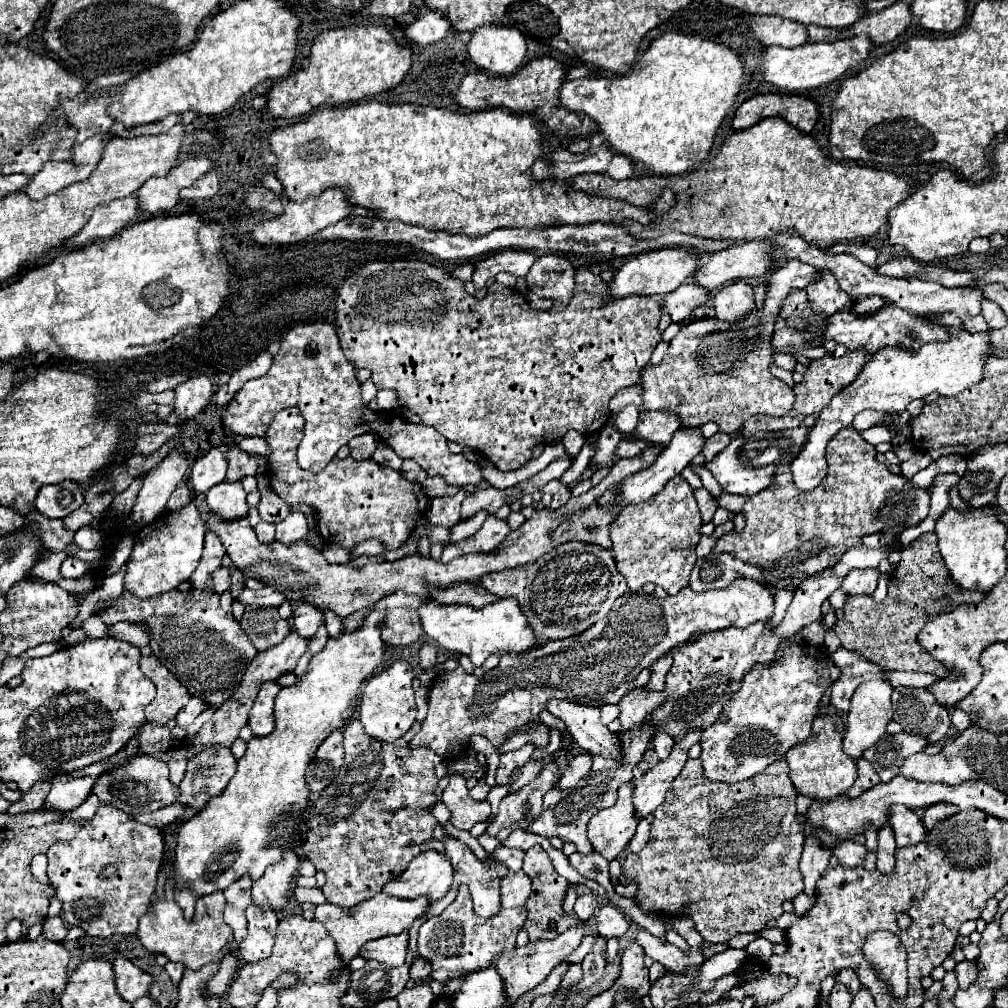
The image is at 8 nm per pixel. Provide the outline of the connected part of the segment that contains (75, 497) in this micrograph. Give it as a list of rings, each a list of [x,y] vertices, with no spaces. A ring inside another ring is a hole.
[[[64,481],[64,483],[56,483],[56,485],[44,485],[38,491],[34,507],[44,517],[62,519],[68,513],[72,513],[74,509],[78,509],[82,503],[84,503],[84,497],[82,497],[80,485],[72,483],[72,481]]]

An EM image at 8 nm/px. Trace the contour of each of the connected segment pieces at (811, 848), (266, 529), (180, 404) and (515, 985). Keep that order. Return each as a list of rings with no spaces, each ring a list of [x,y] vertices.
[[[808,839],[804,843],[804,851],[802,851],[802,859],[800,859],[800,871],[804,877],[804,893],[806,895],[816,893],[816,883],[822,877],[822,873],[826,871],[830,855],[832,853],[828,849],[822,849],[816,839]]]
[[[260,521],[254,531],[258,535],[258,541],[274,541],[274,523],[266,523],[266,521]]]
[[[204,375],[190,377],[186,383],[180,383],[174,389],[174,393],[176,393],[174,413],[180,419],[194,419],[210,403],[212,383]]]
[[[582,921],[580,925],[570,927],[564,935],[558,935],[558,937],[552,939],[552,941],[530,941],[530,943],[524,945],[524,947],[514,947],[512,951],[500,955],[500,959],[498,959],[494,965],[496,965],[496,969],[500,971],[500,975],[502,975],[502,979],[504,979],[504,983],[506,983],[506,987],[508,987],[508,995],[510,995],[512,1003],[514,1003],[520,995],[524,995],[526,991],[534,989],[540,981],[544,981],[544,979],[548,977],[548,973],[550,973],[560,961],[564,961],[564,957],[568,957],[572,951],[576,951],[578,945],[580,945],[580,941],[582,941],[582,937],[584,937],[586,933],[588,933],[588,923]]]

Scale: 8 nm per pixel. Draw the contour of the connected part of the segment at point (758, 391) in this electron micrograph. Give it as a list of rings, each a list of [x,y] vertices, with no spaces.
[[[790,259],[772,273],[772,277],[768,281],[766,301],[764,301],[762,311],[758,311],[758,315],[756,315],[756,311],[752,311],[744,321],[732,323],[732,329],[704,333],[704,335],[698,335],[698,327],[704,327],[698,323],[698,319],[682,325],[680,333],[670,341],[668,353],[664,355],[662,363],[646,365],[644,371],[640,371],[640,385],[644,389],[644,393],[642,393],[644,409],[674,413],[680,417],[682,427],[698,427],[708,421],[714,421],[720,427],[720,431],[728,433],[728,435],[738,433],[742,429],[744,421],[750,419],[752,415],[758,415],[758,413],[772,415],[772,417],[786,415],[794,405],[794,391],[784,381],[774,377],[770,371],[770,367],[774,365],[772,335],[774,335],[774,325],[776,325],[776,319],[770,319],[770,315],[772,315],[770,307],[776,307],[776,311],[778,311],[782,301],[786,299],[788,291],[804,289],[808,283],[812,283],[816,273],[818,273],[816,267],[810,267],[808,263],[802,263],[800,259]]]

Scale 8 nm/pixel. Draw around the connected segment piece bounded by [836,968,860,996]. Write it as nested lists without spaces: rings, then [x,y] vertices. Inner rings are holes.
[[[850,968],[843,969],[838,973],[836,976],[836,981],[840,983],[844,983],[848,989],[850,989],[850,992],[854,996],[858,989],[860,988],[860,982],[858,979],[857,974]]]

